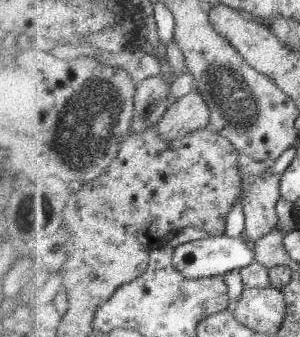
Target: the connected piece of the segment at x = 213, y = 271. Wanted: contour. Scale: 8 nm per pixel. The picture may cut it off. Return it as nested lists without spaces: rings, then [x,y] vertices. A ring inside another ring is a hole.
[[[227,234],[224,236],[211,236],[176,247],[174,252],[174,264],[180,272],[189,279],[206,279],[218,275],[233,272],[234,270],[250,266],[257,260],[256,249],[250,246],[250,242],[242,238],[232,238]]]

